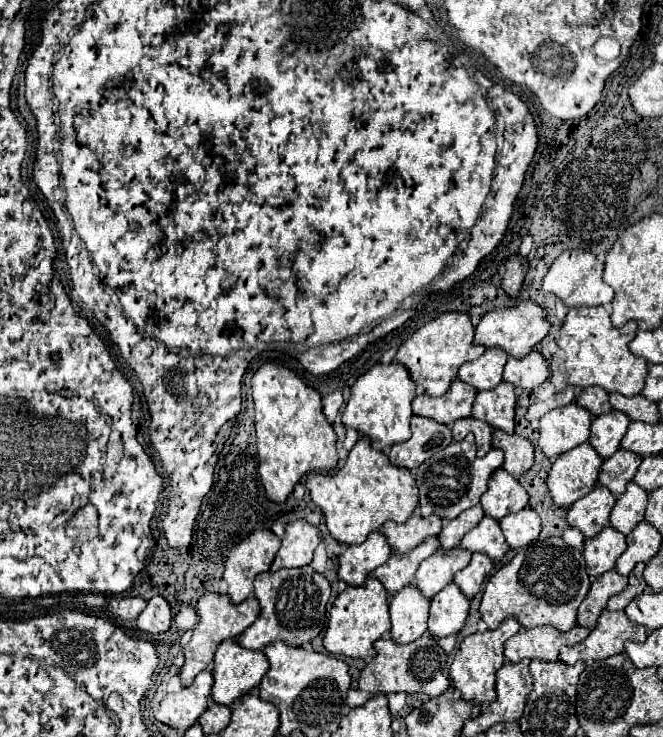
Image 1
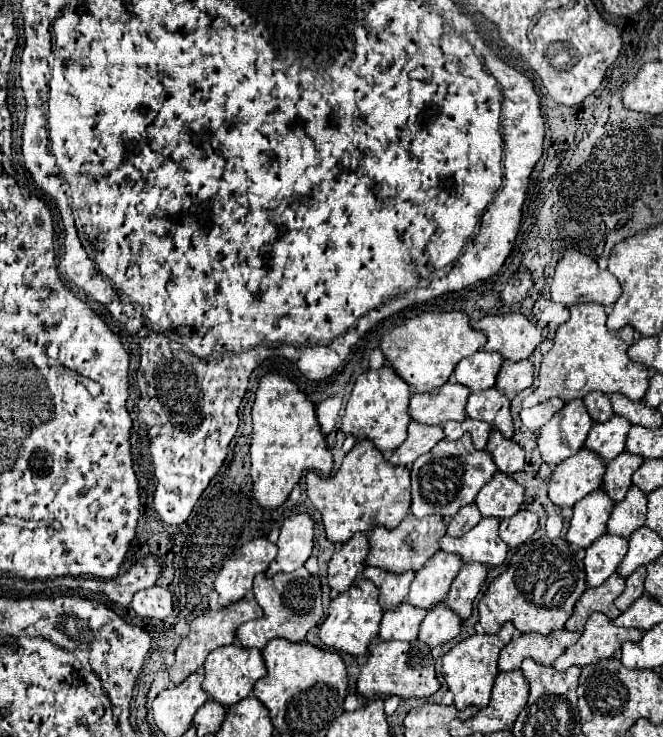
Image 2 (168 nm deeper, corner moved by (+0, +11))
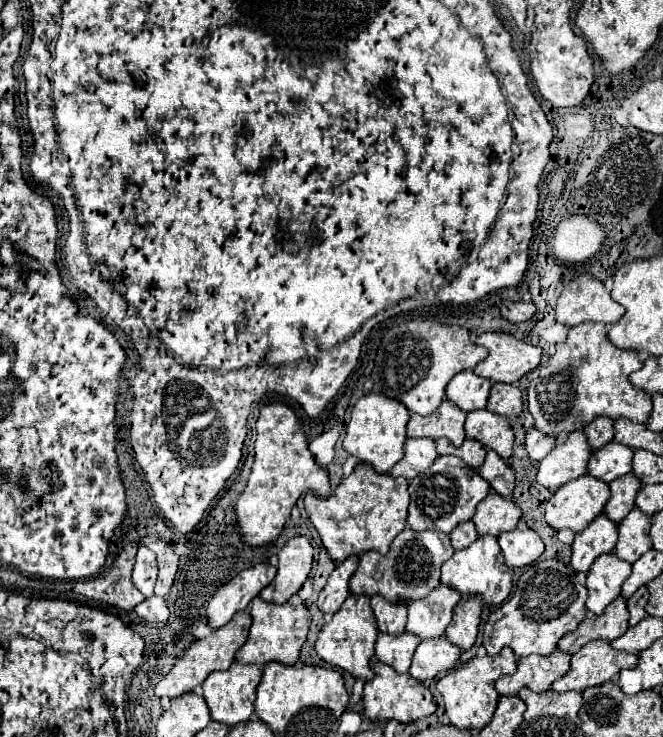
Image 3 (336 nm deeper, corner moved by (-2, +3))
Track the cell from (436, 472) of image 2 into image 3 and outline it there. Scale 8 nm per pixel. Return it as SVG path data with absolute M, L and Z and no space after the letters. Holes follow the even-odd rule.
M440 455L426 471L422 471L410 481L408 527L416 531L438 529L450 533L458 523L474 517L478 501L482 501L488 493L490 493L488 481L482 479L478 471L468 469L452 455Z

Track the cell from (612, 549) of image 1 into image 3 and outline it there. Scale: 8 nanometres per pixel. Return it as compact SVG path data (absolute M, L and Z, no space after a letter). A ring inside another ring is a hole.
M604 553L602 557L598 557L592 563L586 579L588 611L592 611L594 615L602 613L604 607L620 595L620 587L630 575L630 569L632 565L620 557L614 557L614 553Z

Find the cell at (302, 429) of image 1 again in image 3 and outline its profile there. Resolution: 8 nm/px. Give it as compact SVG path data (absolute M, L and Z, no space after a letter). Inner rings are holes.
M276 401L260 407L254 451L256 457L252 473L244 493L236 503L236 515L244 541L250 545L264 545L280 535L286 519L290 517L290 509L296 505L302 493L312 491L320 497L328 497L330 481L328 471L324 467L320 469L316 459L308 451L308 437L302 431L296 413L286 403Z

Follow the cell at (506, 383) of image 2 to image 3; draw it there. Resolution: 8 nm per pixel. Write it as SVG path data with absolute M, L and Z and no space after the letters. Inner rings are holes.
M492 383L488 409L502 413L508 419L516 419L522 413L522 389L518 383Z

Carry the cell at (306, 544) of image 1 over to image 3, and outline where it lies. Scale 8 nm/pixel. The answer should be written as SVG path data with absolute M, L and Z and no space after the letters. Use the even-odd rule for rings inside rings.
M296 535L288 539L288 543L280 549L280 563L274 581L262 589L260 597L272 603L284 603L290 595L294 595L312 569L312 545L304 535Z

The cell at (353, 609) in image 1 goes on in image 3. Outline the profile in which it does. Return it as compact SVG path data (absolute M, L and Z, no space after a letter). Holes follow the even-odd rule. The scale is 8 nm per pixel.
M350 595L344 601L344 605L340 607L340 611L336 611L332 615L332 621L320 629L314 649L316 649L318 657L324 659L326 663L348 671L356 679L368 681L368 679L372 679L370 659L374 655L376 637L378 637L378 625L376 625L372 607L370 607L370 597L368 595Z

